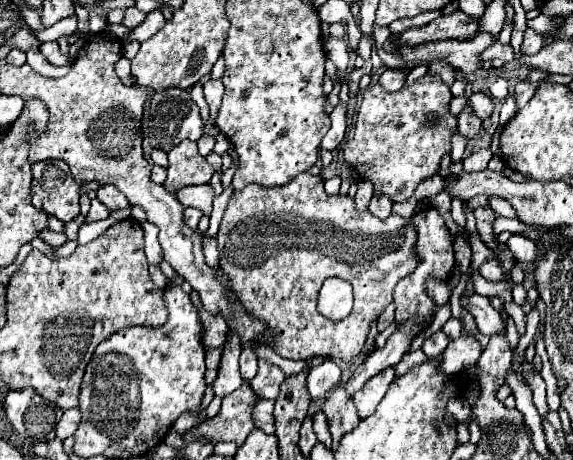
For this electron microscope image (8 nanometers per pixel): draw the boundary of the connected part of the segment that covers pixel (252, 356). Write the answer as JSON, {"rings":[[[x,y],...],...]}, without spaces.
{"rings":[[[243,348],[241,358],[239,358],[239,366],[241,366],[241,376],[251,380],[255,376],[257,370],[257,354],[253,348]]]}

